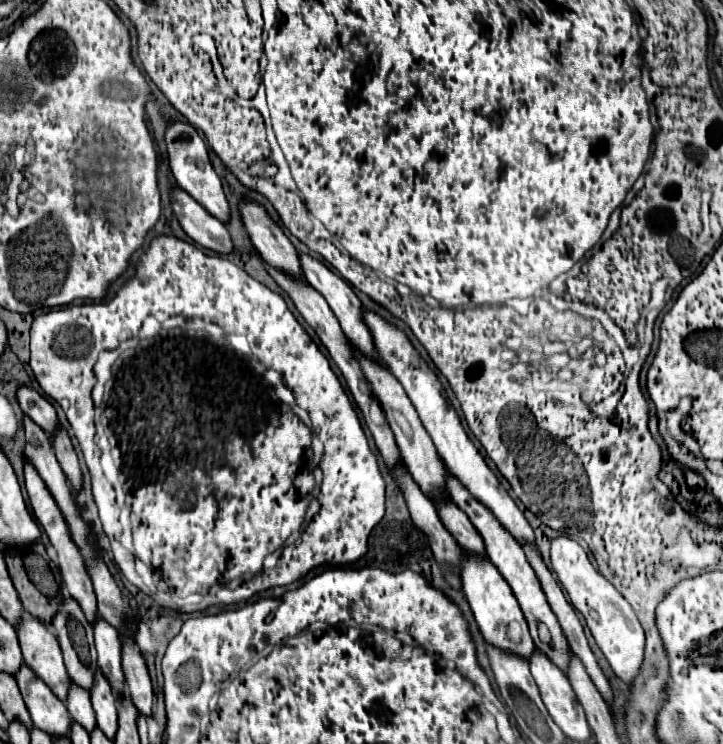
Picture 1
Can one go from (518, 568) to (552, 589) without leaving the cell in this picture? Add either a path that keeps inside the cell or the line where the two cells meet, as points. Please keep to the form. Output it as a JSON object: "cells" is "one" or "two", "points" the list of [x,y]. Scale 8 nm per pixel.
{"cells":"two","points":[[522,549],[527,556],[528,564],[531,564],[532,570],[536,573],[536,578],[540,581],[544,596],[552,609]]}

